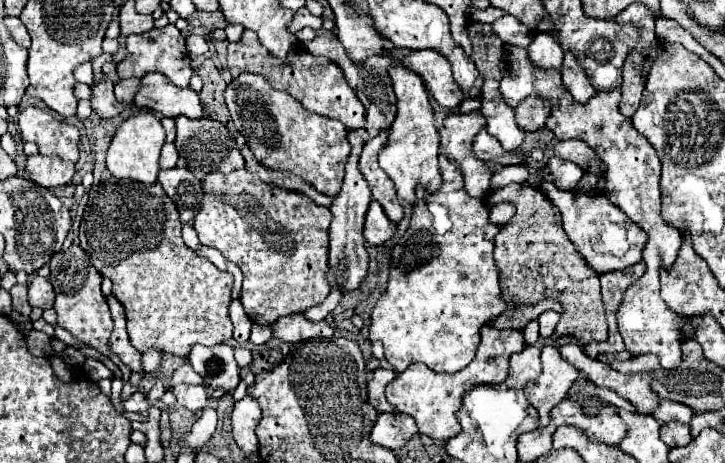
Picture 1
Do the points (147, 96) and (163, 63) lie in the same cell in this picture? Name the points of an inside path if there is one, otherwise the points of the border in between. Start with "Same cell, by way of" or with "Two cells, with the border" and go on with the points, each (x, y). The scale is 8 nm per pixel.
Two cells, with the border (141, 80), (147, 74), (158, 72), (168, 77), (178, 87), (184, 88), (188, 86)

